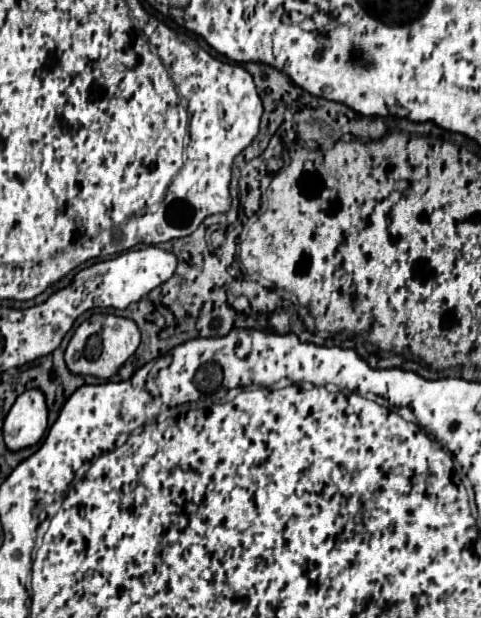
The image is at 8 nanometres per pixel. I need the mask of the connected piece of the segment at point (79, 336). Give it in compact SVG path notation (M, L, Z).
M93 314L83 320L65 350L65 362L73 374L91 374L97 378L111 378L117 368L137 350L139 328L133 320L115 314Z

